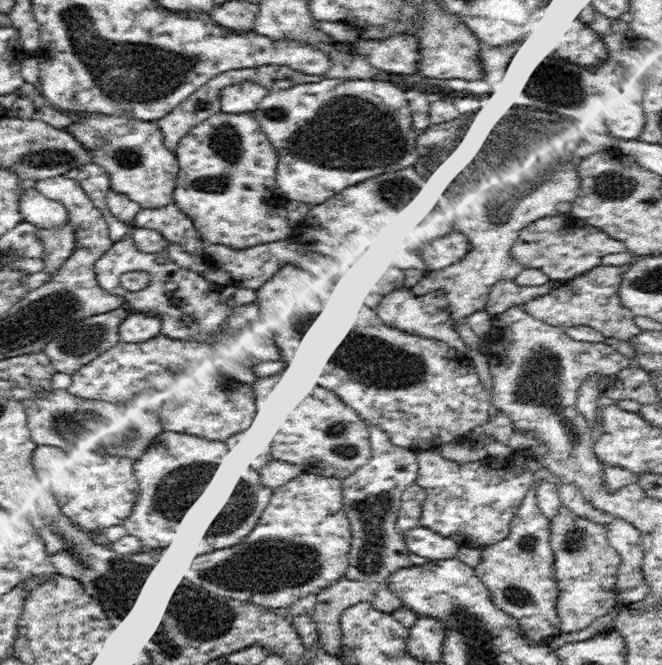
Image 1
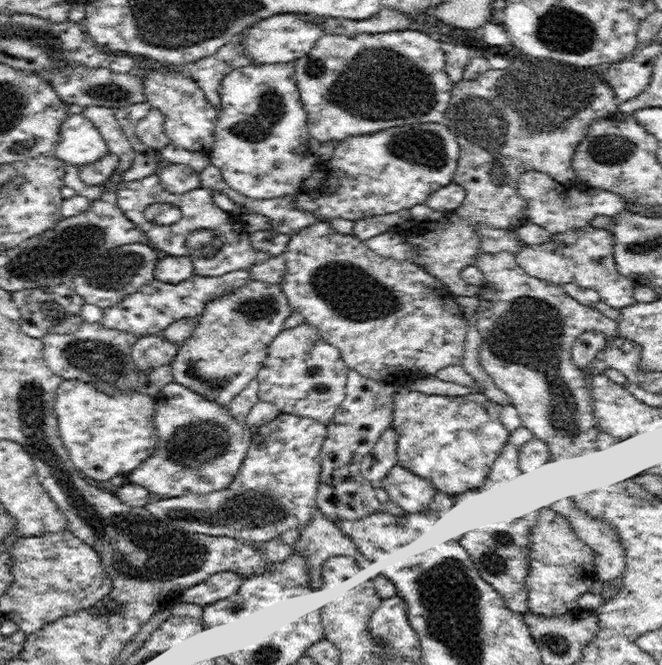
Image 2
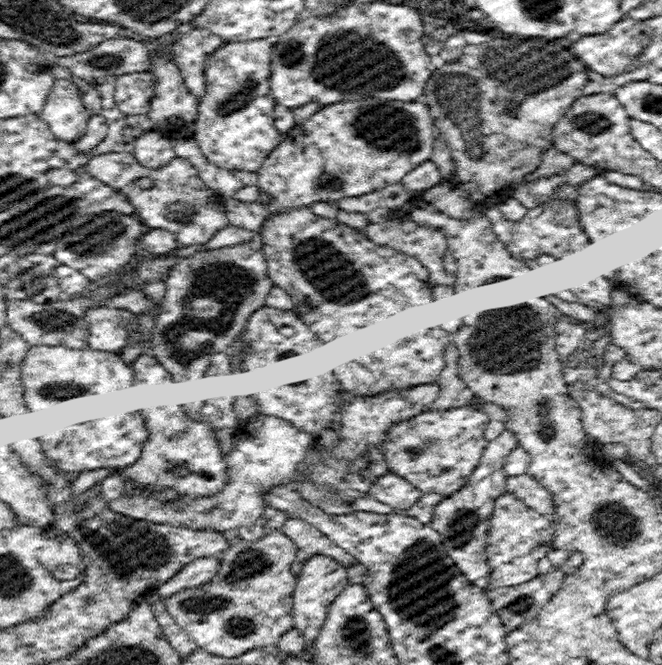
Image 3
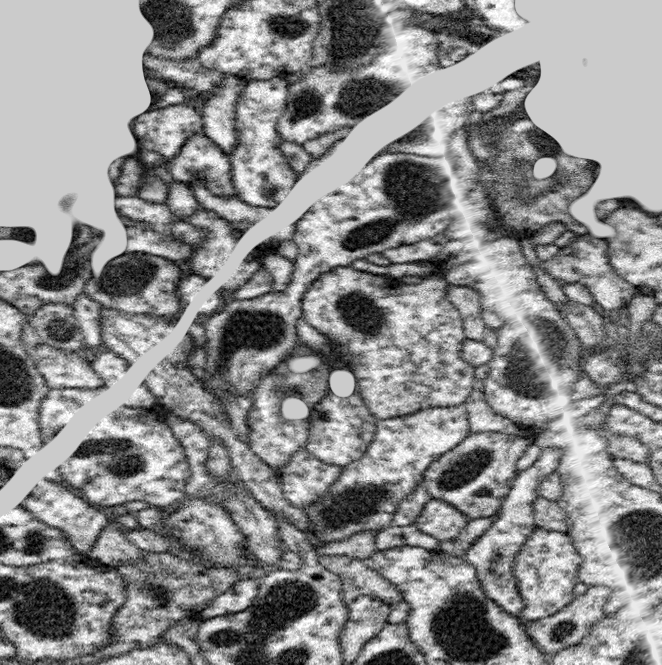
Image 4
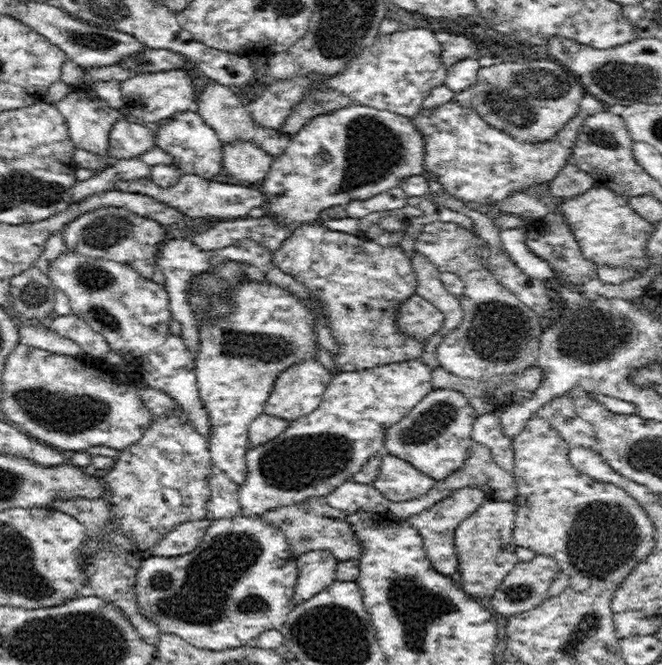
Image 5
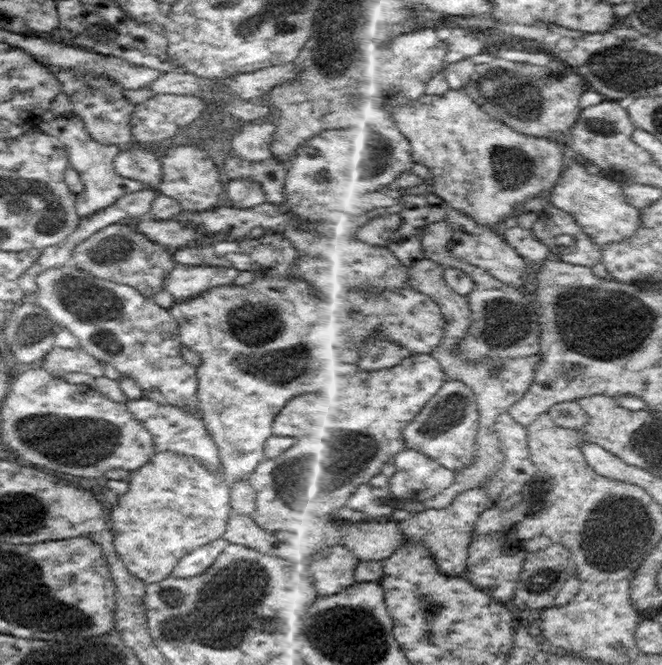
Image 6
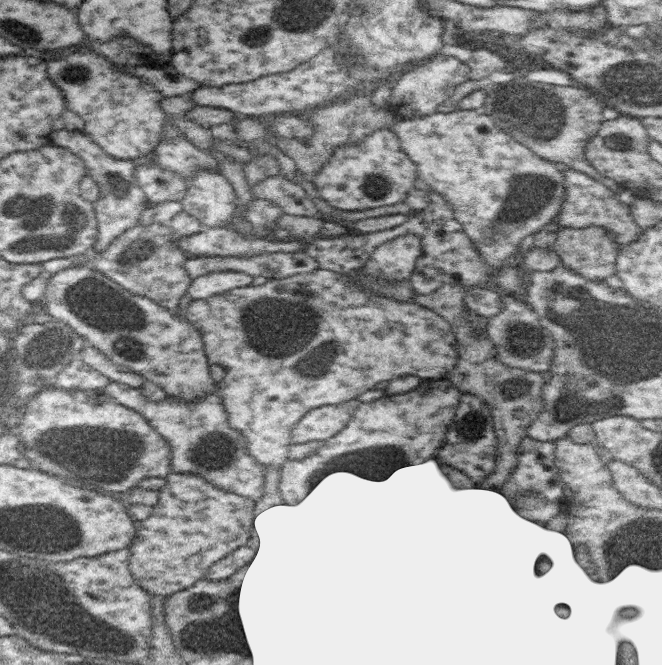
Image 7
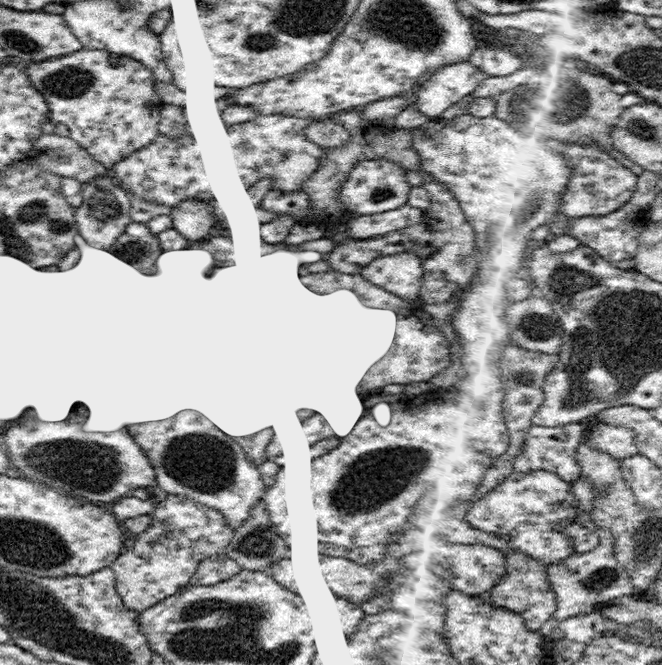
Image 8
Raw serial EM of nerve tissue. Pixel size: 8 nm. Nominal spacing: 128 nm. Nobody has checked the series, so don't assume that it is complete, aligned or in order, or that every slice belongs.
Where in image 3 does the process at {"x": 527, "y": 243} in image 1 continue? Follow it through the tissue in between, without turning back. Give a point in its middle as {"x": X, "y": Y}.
{"x": 536, "y": 192}

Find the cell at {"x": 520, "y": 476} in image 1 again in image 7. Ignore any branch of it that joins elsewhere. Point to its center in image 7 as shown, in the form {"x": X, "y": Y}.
{"x": 470, "y": 445}

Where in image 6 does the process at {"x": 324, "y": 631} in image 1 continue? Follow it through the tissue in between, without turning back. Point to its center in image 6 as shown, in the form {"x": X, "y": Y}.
{"x": 372, "y": 541}

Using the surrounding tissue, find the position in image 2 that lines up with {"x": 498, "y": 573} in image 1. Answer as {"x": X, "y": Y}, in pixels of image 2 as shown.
{"x": 482, "y": 547}

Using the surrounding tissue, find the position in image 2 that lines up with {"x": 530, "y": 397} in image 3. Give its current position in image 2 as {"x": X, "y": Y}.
{"x": 547, "y": 392}

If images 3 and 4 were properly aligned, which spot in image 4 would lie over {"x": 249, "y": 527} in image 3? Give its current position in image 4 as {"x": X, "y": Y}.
{"x": 289, "y": 563}

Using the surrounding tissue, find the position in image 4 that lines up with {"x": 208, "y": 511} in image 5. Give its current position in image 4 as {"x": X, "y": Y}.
{"x": 260, "y": 562}

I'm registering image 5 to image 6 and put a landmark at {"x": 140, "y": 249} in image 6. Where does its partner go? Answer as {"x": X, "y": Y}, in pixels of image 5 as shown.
{"x": 138, "y": 224}

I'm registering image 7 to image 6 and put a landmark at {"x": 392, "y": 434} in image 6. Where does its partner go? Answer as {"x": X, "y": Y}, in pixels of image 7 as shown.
{"x": 415, "y": 457}

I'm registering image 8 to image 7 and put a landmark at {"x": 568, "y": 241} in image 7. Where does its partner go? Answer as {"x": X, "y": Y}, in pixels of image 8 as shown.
{"x": 590, "y": 229}

